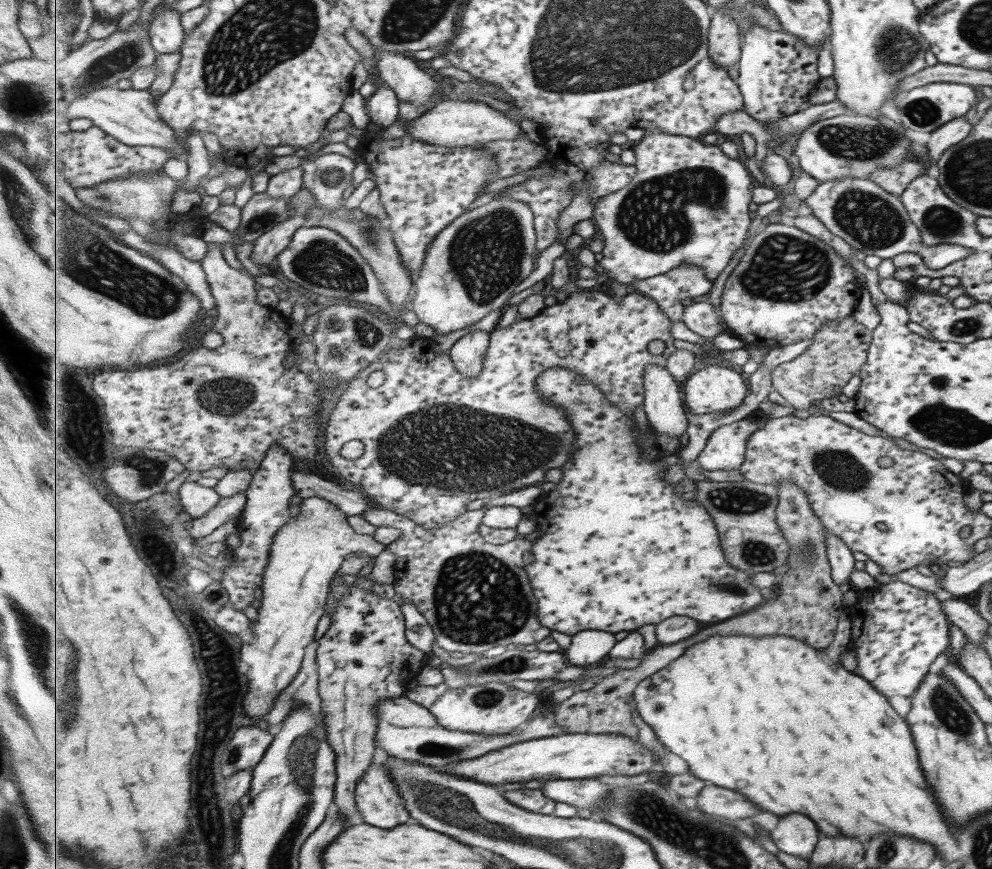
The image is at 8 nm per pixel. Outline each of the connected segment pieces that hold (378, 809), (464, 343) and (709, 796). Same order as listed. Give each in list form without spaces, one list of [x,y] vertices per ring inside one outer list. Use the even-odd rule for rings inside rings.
[[[377,757],[368,768],[367,774],[360,780],[356,788],[357,808],[363,812],[365,822],[381,828],[395,828],[399,824],[407,824],[413,820],[409,814],[408,807],[405,806],[405,799],[398,789],[398,784],[392,777],[388,766]]]
[[[470,332],[452,345],[449,354],[461,374],[471,379],[483,372],[490,338],[491,332]]]
[[[715,784],[706,786],[697,800],[701,811],[715,817],[727,818],[731,822],[761,814],[761,810],[753,802],[749,802],[743,794]]]

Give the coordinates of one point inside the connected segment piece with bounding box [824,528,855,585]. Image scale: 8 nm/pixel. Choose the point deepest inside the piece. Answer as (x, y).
(841, 562)

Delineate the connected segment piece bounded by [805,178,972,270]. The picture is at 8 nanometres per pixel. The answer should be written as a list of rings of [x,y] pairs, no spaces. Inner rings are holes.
[[[842,178],[820,182],[805,201],[813,209],[812,215],[833,236],[842,238],[851,249],[860,250],[866,255],[873,254],[881,259],[892,259],[901,253],[915,253],[921,257],[927,268],[939,270],[950,262],[965,258],[972,253],[970,248],[958,244],[946,242],[935,246],[921,244],[919,231],[909,220],[900,199],[895,194],[885,192],[868,178]]]

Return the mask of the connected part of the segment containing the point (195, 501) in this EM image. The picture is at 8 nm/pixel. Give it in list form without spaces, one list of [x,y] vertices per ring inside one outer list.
[[[184,481],[177,493],[183,511],[193,520],[205,516],[222,499],[216,488],[201,486],[197,481]]]

